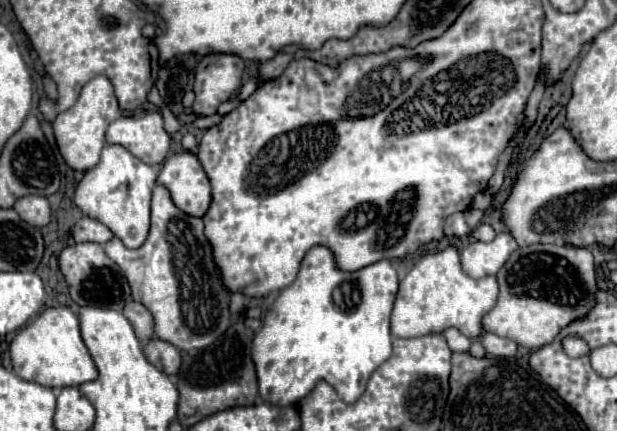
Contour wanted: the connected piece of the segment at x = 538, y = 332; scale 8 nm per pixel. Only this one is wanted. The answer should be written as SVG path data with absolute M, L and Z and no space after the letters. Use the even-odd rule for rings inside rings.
M531 244L517 248L505 266L497 272L499 300L483 318L483 330L511 338L519 346L539 350L555 340L555 336L573 320L587 316L597 304L597 274L593 254L587 248Z

